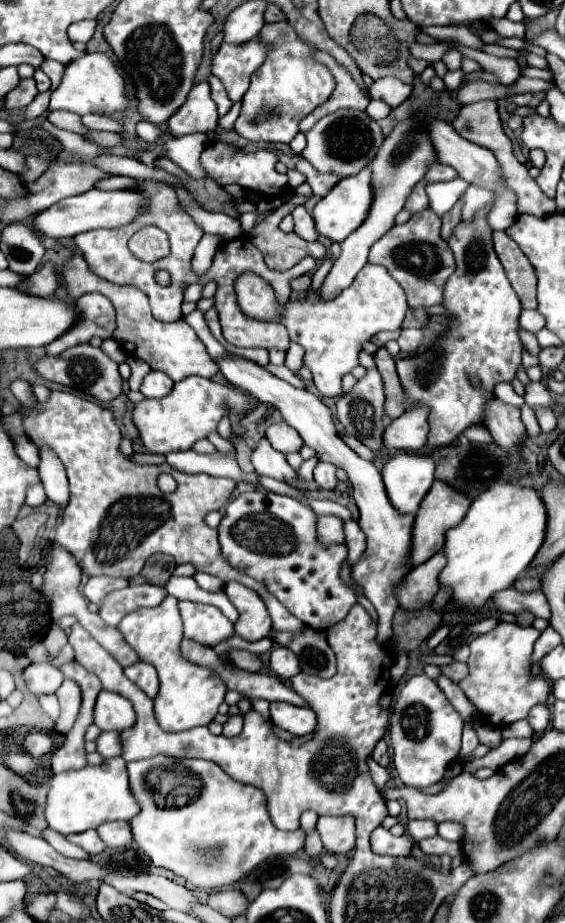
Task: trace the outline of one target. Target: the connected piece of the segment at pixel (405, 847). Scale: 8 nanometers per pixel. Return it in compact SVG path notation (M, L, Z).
M374 829L372 831L372 837L370 837L370 845L372 845L372 851L376 855L408 855L410 853L410 847L412 847L412 841L402 835L402 837L394 837L388 829Z

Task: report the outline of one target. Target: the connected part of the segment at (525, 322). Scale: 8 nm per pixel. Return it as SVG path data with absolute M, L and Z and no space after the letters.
M522 311L520 313L520 327L524 327L526 331L538 333L540 329L544 329L546 319L538 313L538 311Z

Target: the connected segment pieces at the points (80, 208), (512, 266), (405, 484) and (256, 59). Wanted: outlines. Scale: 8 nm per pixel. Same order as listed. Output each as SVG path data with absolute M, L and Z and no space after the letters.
M90 189L82 195L74 195L74 197L66 197L58 203L54 203L52 207L44 209L42 213L36 215L34 219L34 231L42 237L50 237L50 239L62 239L62 237L74 237L82 231L90 231L90 229L100 229L100 227L120 227L124 223L130 223L136 215L140 205L144 205L142 195L138 195L136 191L130 189L122 189L122 191L100 191L100 189Z
M506 231L492 233L494 251L506 271L510 285L522 301L522 309L536 309L536 273L522 253L522 249L506 235Z
M396 455L384 465L382 481L396 511L416 513L422 497L432 487L434 461L426 455Z
M258 35L246 43L230 45L222 43L216 57L212 59L212 75L216 75L226 91L228 97L236 103L248 91L250 75L264 63L270 49L260 43Z

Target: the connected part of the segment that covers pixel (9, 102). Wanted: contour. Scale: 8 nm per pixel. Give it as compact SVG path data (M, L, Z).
M20 79L20 83L4 97L8 109L22 109L36 97L36 83L34 79Z

